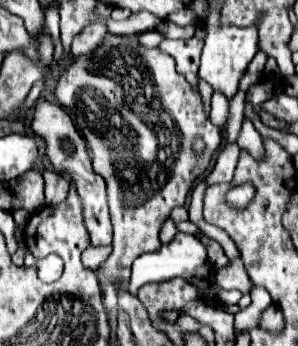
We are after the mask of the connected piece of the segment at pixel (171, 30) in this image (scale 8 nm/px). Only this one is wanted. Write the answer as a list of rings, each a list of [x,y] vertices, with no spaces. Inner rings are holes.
[[[162,22],[156,30],[164,32],[166,38],[190,38],[196,32],[196,24],[192,24],[192,26],[176,26],[172,22]]]

